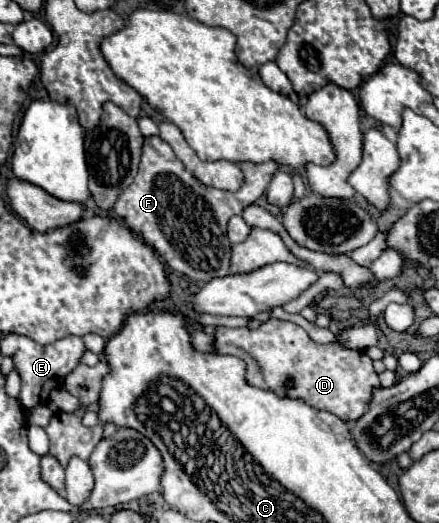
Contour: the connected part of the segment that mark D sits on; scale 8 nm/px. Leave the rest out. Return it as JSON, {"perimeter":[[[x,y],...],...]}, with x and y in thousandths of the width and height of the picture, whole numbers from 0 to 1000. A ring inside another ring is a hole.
{"perimeter":[[[613,610],[581,633],[494,625],[490,648],[490,660],[531,656],[567,671],[590,690],[613,744],[640,759],[681,759],[722,782],[768,793],[781,805],[809,805],[809,797],[822,797],[836,782],[836,767],[845,763],[845,744],[863,736],[850,690],[831,671],[795,667],[768,652],[727,660],[695,637],[690,625],[658,614]]]}

